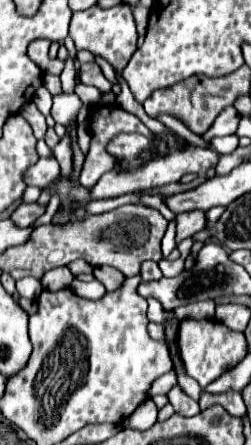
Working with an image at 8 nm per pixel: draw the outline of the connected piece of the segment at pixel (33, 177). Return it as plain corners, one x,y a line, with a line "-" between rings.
40,158
36,166
32,166
26,172
26,180
30,186
46,188
54,178
58,178
58,174
60,174
60,166
54,158

